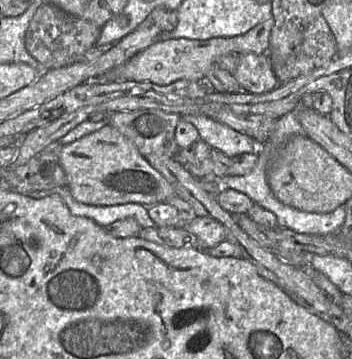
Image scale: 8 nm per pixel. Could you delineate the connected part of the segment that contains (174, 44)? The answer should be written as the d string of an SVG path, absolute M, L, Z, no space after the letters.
M271 17L248 31L234 37L216 37L208 40L163 37L127 62L112 68L90 82L112 83L126 81L149 81L159 85L168 85L180 80L205 81L208 70L224 54L246 53L263 54L269 50L271 31L274 19Z

